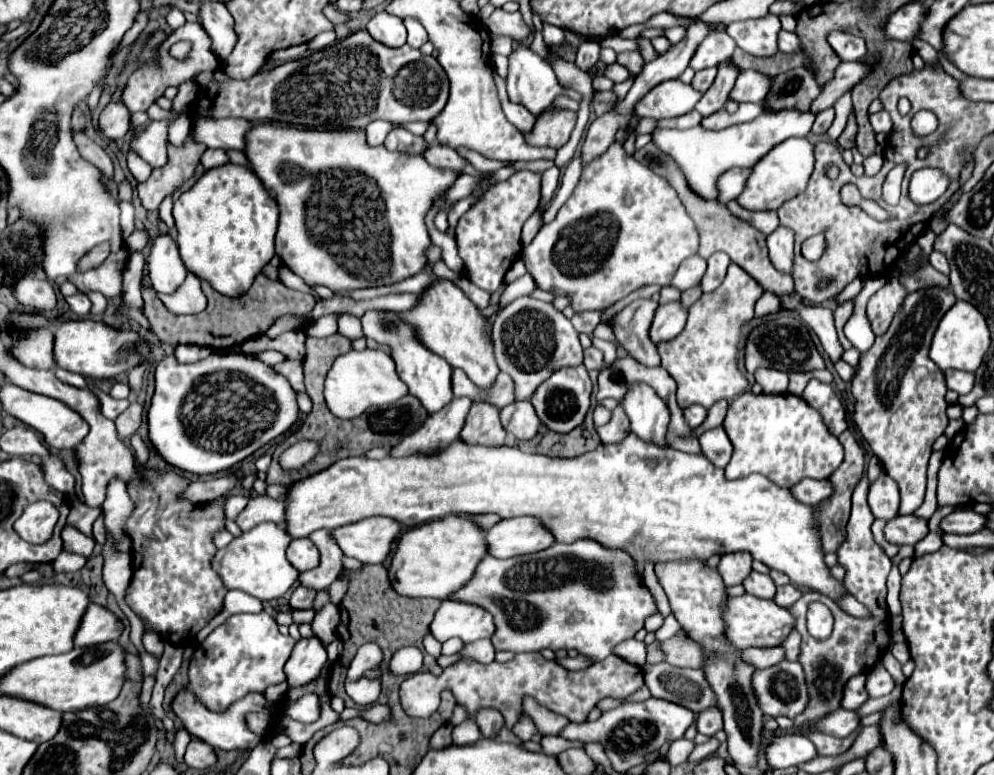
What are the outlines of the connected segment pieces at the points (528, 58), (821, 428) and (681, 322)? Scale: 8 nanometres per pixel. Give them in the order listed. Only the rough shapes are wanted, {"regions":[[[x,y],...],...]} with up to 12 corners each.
{"regions":[[[528,45],[508,57],[508,99],[540,115],[565,90]],[[742,393],[726,479],[828,479],[842,443],[802,397]],[[682,301],[658,305],[650,339],[670,341],[684,329]]]}

